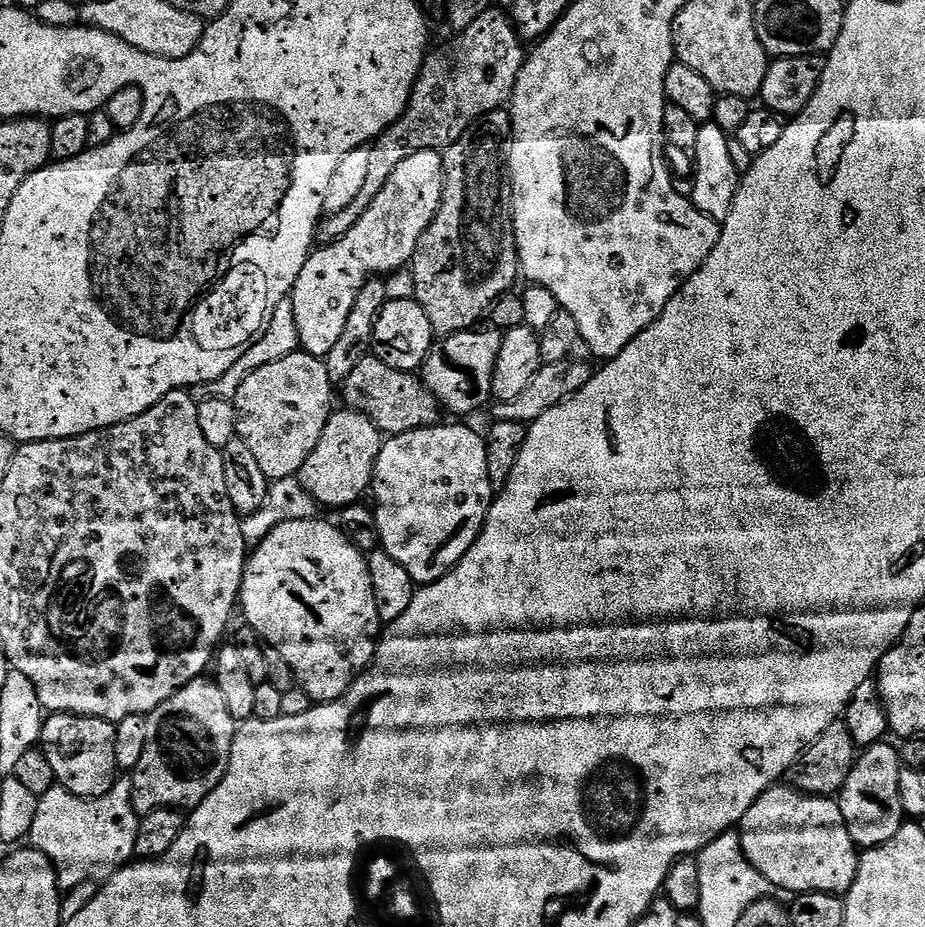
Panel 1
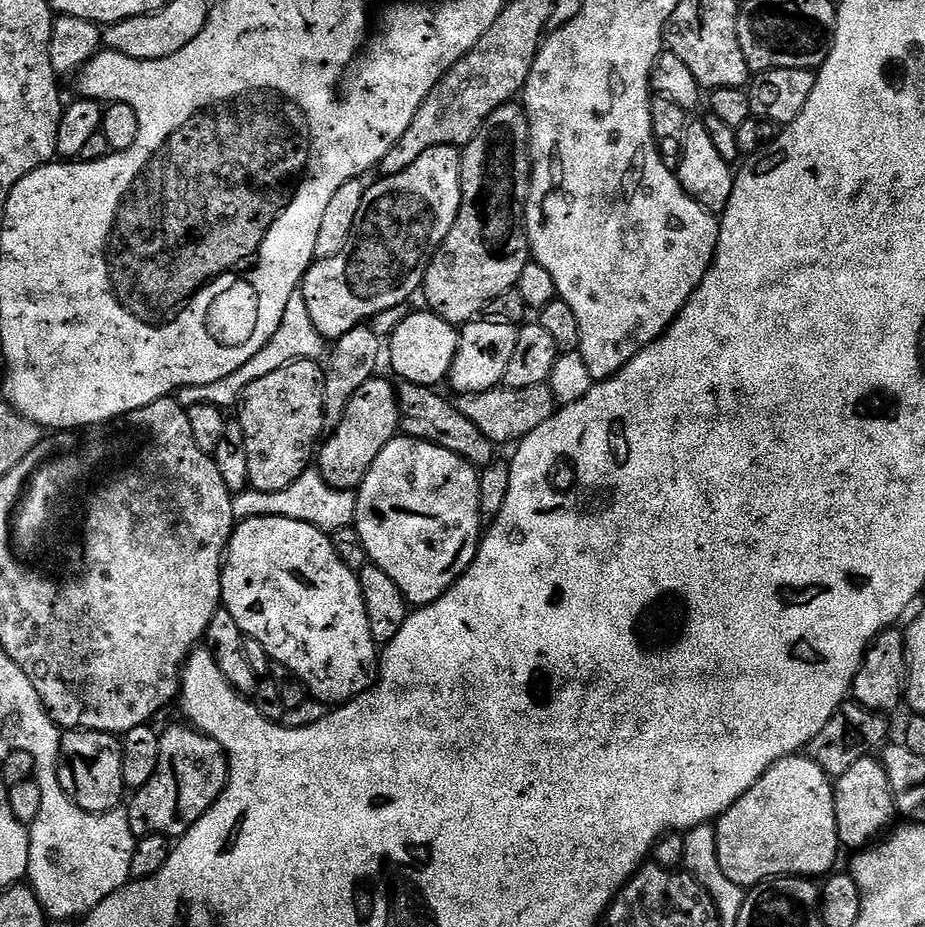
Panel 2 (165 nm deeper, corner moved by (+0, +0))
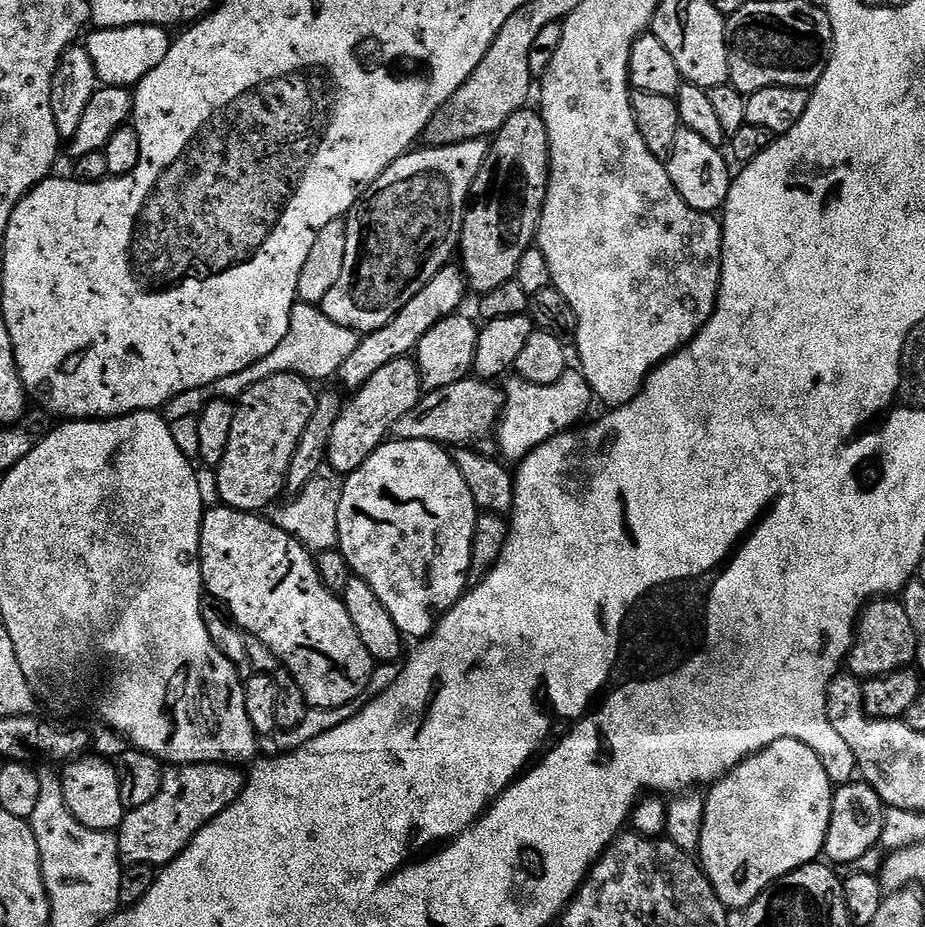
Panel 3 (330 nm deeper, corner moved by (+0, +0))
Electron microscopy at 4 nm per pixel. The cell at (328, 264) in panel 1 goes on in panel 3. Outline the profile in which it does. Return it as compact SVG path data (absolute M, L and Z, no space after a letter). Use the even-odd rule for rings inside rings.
M487 139L471 140L437 148L420 146L397 156L396 161L368 187L347 217L346 266L342 266L338 286L334 286L324 299L322 307L326 318L361 334L378 330L386 326L386 322L390 322L390 318L394 318L394 314L398 314L398 310L402 310L438 270L450 263L459 249L464 214L468 211L472 187L486 162L489 147Z

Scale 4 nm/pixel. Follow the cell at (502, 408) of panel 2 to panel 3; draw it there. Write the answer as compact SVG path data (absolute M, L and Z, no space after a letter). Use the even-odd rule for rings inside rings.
M465 378L450 386L433 388L421 395L410 414L398 418L391 435L398 440L433 440L441 446L468 446L491 437L504 413L504 393L496 386L480 378Z

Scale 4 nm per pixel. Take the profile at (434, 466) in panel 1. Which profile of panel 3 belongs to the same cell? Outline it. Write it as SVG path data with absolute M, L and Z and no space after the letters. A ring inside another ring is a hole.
M389 439L381 444L378 450L374 450L374 454L370 454L370 458L366 458L366 462L358 466L358 470L354 470L346 477L342 502L338 506L338 547L346 562L350 562L352 575L362 578L362 582L366 582L366 586L370 586L370 590L378 594L378 602L382 602L382 606L390 610L390 618L394 618L394 626L398 626L401 636L405 638L413 636L413 641L416 642L423 640L436 629L440 617L446 615L463 598L470 584L468 572L472 568L472 547L477 515L478 509L470 494L470 486L466 486L466 478L462 478L462 470L458 470L458 466L452 461L452 452L433 440Z

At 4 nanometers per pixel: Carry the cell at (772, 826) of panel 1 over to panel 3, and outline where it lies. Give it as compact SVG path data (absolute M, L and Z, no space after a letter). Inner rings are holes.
M797 740L766 746L707 789L698 863L725 908L746 910L777 880L821 859L833 791L818 754Z

